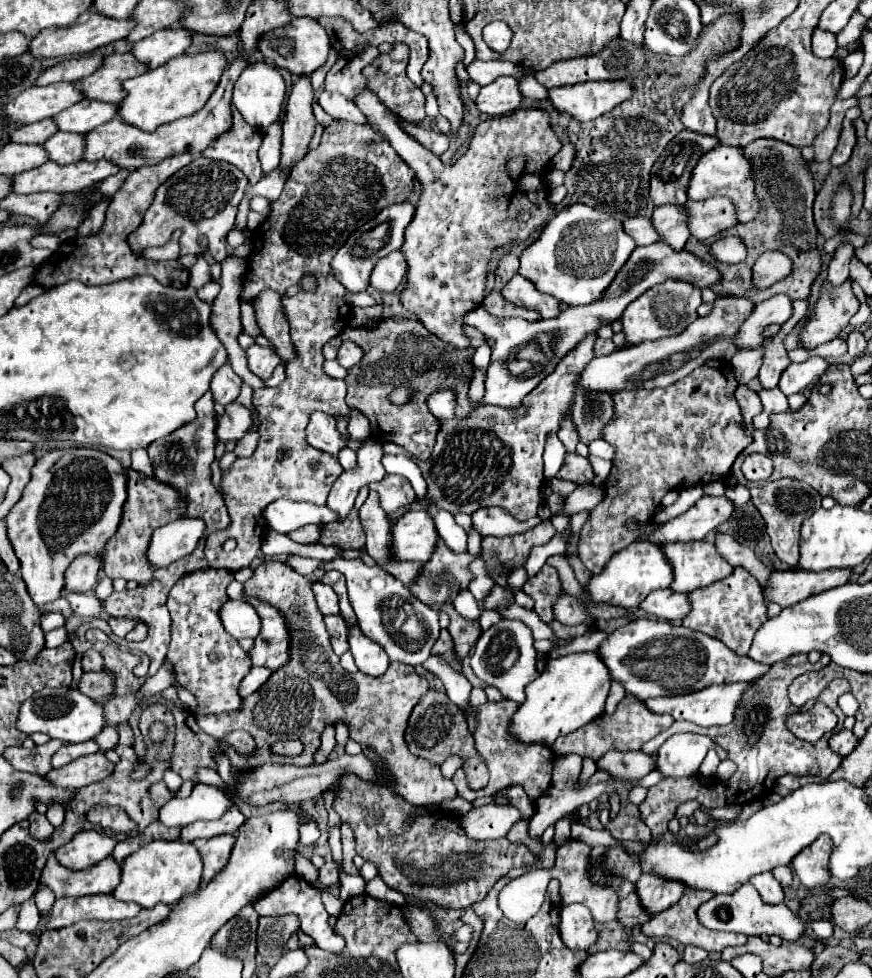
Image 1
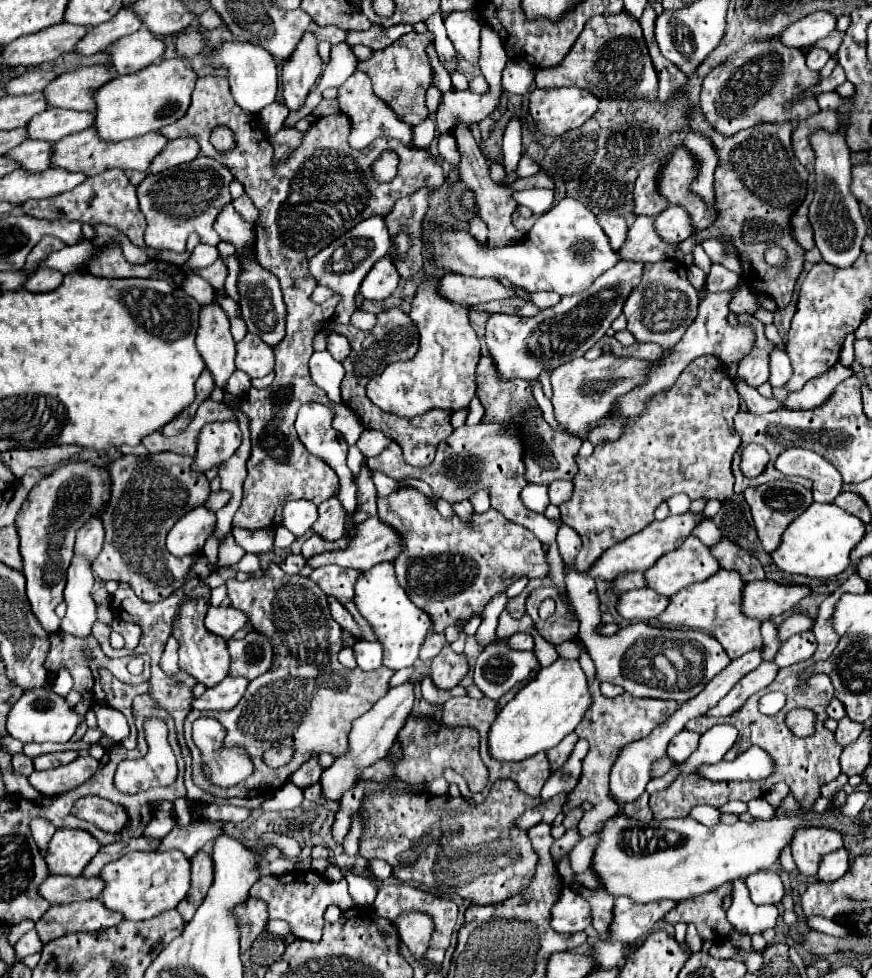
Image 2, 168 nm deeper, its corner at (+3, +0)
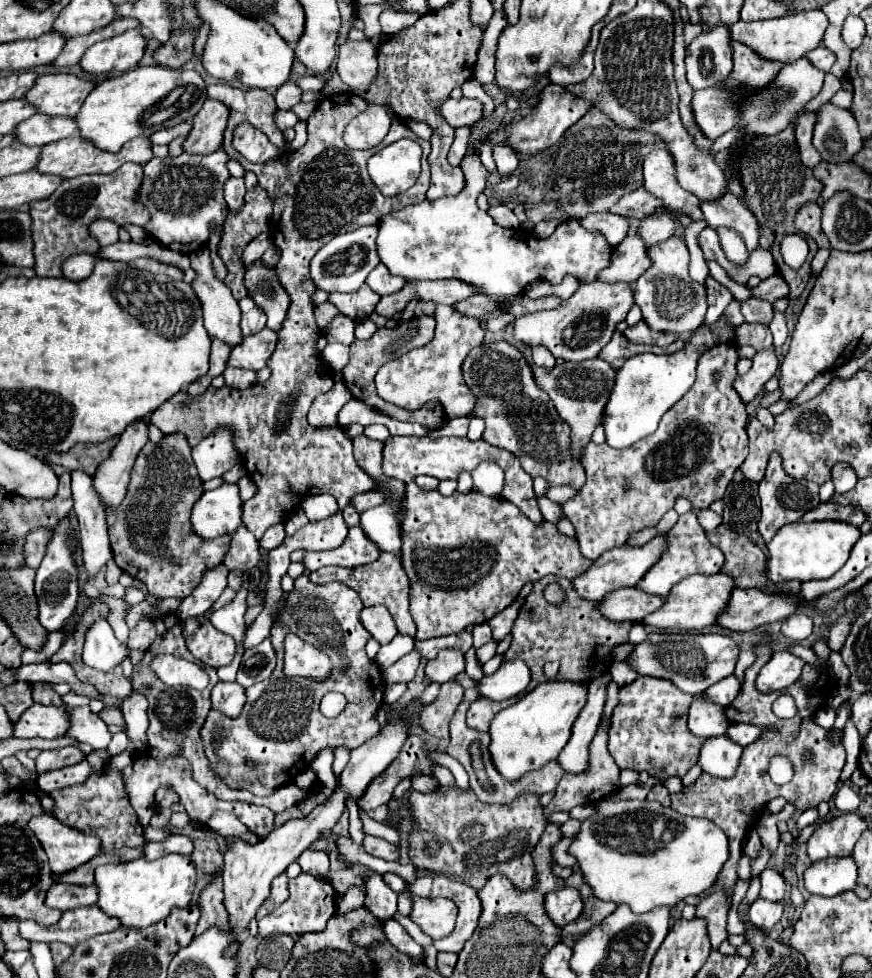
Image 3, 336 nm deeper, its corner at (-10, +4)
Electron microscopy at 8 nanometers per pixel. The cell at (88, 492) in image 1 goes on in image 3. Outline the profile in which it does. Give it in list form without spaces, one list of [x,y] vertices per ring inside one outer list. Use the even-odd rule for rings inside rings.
[[[63,518],[59,522],[59,526],[53,530],[53,538],[49,542],[47,554],[41,562],[41,566],[37,568],[37,576],[35,576],[35,594],[37,594],[37,604],[39,604],[39,624],[47,630],[47,632],[55,632],[63,626],[63,622],[73,614],[77,600],[79,600],[79,586],[77,586],[77,568],[73,564],[71,558],[71,546],[69,540],[71,538],[71,522],[67,518]]]

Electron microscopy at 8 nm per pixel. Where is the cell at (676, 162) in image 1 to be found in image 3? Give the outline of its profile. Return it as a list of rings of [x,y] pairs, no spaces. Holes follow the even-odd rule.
[[[639,188],[627,196],[623,196],[615,206],[611,206],[611,212],[625,216],[625,218],[647,218],[659,208],[661,204],[657,202],[655,196],[651,196],[645,188]]]

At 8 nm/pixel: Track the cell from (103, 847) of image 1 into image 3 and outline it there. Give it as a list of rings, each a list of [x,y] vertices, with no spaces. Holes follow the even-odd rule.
[[[39,814],[29,820],[29,830],[39,838],[55,874],[65,874],[99,854],[99,838],[63,826],[51,814]]]

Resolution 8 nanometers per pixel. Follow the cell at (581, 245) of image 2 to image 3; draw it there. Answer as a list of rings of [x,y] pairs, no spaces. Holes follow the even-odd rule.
[[[473,150],[465,156],[461,168],[467,184],[457,196],[425,200],[403,210],[395,210],[395,214],[387,214],[379,220],[377,254],[393,276],[401,276],[405,280],[455,278],[469,282],[477,292],[503,300],[497,310],[481,318],[481,322],[485,322],[489,316],[507,314],[509,302],[523,294],[525,286],[533,280],[541,278],[551,284],[559,284],[565,274],[571,274],[581,282],[595,282],[597,272],[609,266],[613,246],[601,234],[585,230],[579,220],[559,224],[547,240],[519,228],[497,226],[493,218],[475,204],[477,196],[485,188],[489,172]]]

